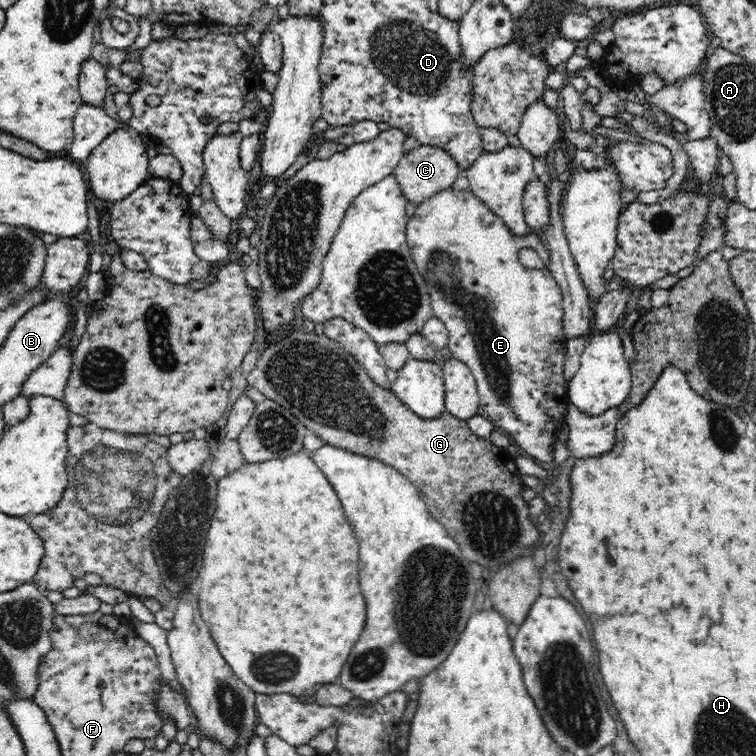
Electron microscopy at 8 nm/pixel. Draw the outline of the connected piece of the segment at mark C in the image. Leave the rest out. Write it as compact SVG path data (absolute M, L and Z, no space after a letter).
M415 144L409 147L408 151L400 159L400 162L393 170L393 175L398 180L406 198L420 204L428 200L430 196L452 188L456 178L458 178L458 172L460 172L458 161L446 149L434 145Z

